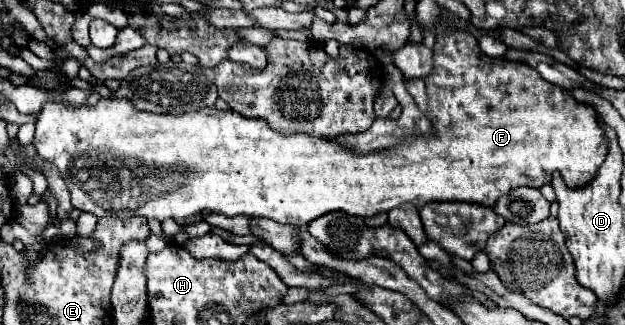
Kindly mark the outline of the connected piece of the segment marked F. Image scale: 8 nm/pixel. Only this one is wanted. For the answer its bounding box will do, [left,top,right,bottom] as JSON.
[35,28,609,228]

